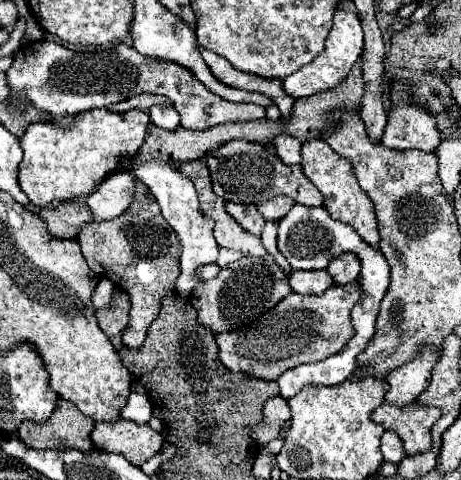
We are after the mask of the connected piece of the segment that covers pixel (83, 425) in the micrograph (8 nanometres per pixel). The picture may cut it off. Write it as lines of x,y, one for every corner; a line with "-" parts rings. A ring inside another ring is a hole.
60,398
56,412
48,418
48,422
22,422
18,438
34,450
76,448
80,452
92,452
92,428
94,422
88,416
84,416
72,402

